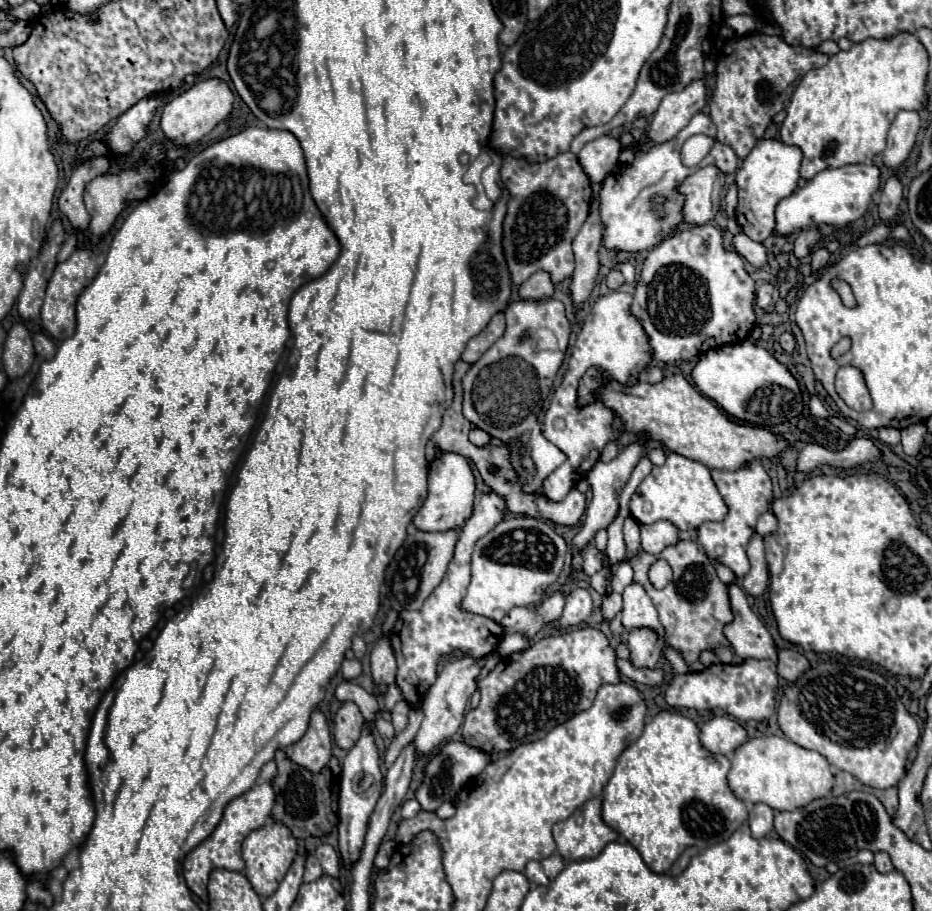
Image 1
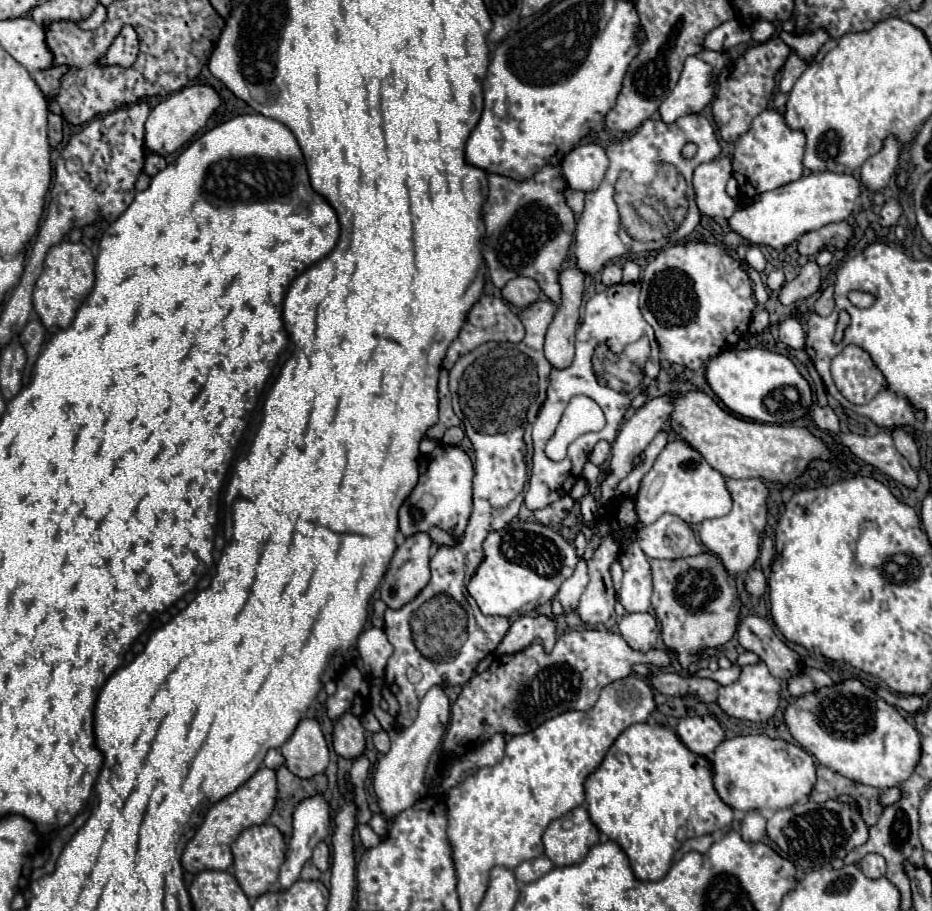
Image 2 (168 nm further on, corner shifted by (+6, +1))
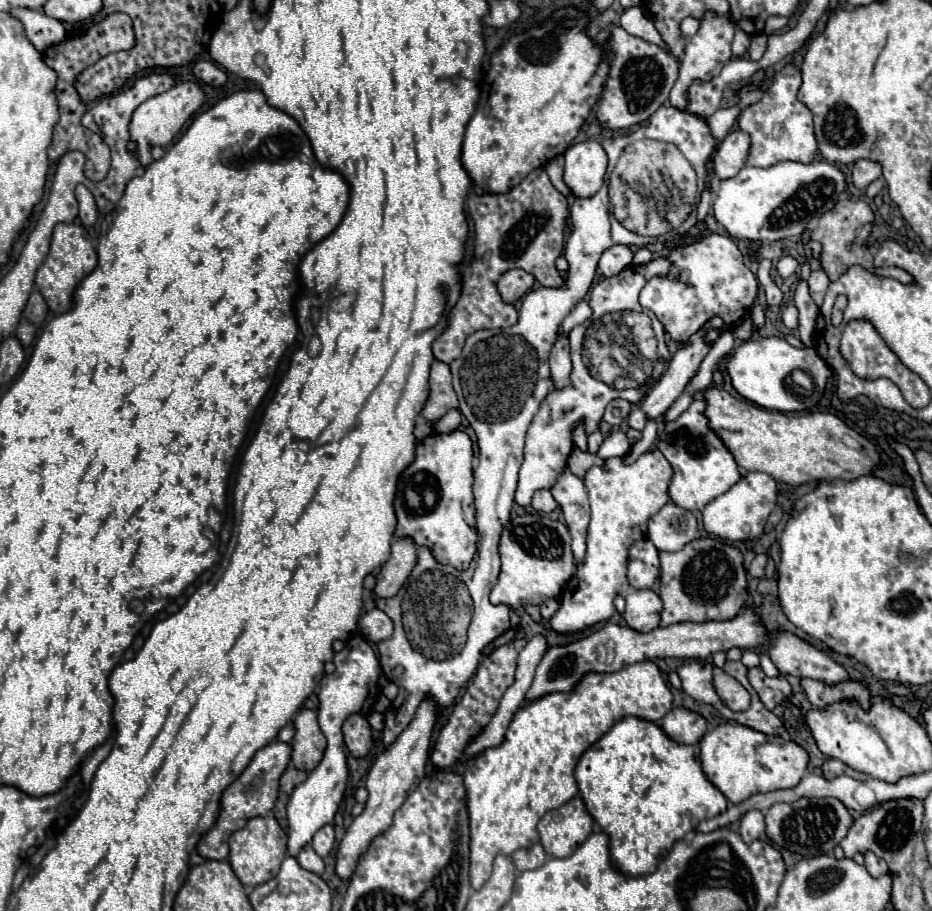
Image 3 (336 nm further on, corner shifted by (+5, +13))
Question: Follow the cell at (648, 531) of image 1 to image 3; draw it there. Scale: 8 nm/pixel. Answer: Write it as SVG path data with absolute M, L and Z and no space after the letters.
M667 502L649 520L649 540L657 550L675 552L697 538L697 518L673 502Z

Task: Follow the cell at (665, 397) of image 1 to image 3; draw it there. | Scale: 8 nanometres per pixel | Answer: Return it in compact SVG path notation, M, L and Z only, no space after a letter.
M705 390L705 416L719 434L739 468L747 472L765 472L787 486L801 486L811 480L857 480L879 468L879 452L871 440L849 428L841 418L829 412L783 414L735 398L725 390Z

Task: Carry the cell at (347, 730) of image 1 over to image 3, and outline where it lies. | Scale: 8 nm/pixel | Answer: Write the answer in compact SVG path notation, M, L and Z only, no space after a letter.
M361 714L349 716L343 724L343 734L345 734L345 746L353 758L367 756L373 744L373 734L365 716Z

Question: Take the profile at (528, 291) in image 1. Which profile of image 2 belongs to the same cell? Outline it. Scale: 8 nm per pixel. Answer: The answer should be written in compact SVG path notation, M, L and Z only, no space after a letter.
M520 276L520 278L510 280L510 282L502 288L502 296L504 296L510 304L524 308L524 306L528 306L528 304L532 304L532 302L538 300L538 296L540 296L540 286L538 286L538 282L534 282L532 278Z

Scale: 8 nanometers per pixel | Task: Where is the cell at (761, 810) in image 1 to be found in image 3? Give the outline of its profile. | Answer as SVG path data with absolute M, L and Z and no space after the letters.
M749 810L749 812L741 818L739 834L741 834L743 842L753 842L753 840L763 838L763 834L765 834L763 814L761 814L759 810Z

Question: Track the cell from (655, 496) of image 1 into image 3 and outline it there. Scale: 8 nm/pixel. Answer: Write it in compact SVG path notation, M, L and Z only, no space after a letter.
M703 398L693 400L691 406L677 420L667 422L665 436L657 442L659 450L665 454L665 458L671 462L675 470L669 486L669 496L677 506L691 512L703 510L711 500L727 492L741 478L733 454L727 450L723 440L709 428L703 410L705 410L705 400Z

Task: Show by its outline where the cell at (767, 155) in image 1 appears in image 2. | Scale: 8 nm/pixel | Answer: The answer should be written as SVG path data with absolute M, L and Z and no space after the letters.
M764 110L760 116L756 116L750 130L736 142L736 152L732 156L734 178L740 186L740 202L750 204L754 198L758 198L758 194L776 190L786 182L798 180L804 174L804 144L804 134L790 130L776 110Z

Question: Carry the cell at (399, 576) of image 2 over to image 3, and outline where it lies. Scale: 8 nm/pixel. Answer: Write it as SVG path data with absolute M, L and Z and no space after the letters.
M399 538L391 544L391 556L377 572L377 584L375 584L375 596L379 598L391 598L399 592L407 576L411 574L415 562L417 562L417 544L411 538Z

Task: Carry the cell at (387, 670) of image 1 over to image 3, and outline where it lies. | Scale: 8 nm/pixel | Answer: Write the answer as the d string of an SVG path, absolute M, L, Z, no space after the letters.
M373 608L367 614L363 614L363 618L359 620L359 634L365 640L377 644L381 640L387 640L393 634L393 622L383 610Z

